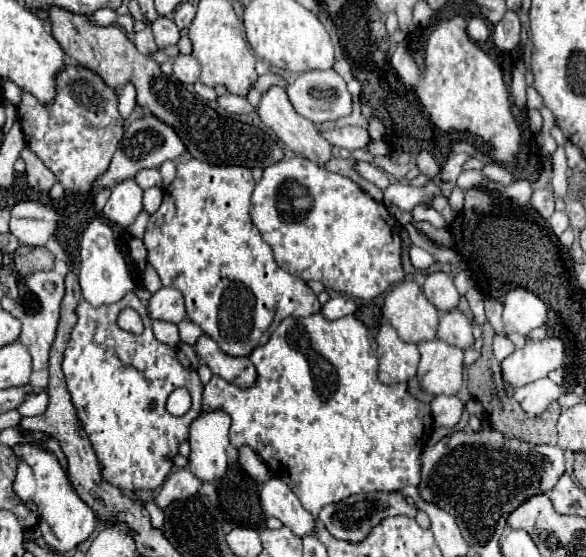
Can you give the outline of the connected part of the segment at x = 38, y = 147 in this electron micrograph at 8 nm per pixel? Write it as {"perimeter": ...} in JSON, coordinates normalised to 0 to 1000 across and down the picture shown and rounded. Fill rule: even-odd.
{"perimeter":[[[114,115],[94,136],[101,165],[94,187],[67,187],[60,172],[36,162],[29,212],[39,230],[46,262],[73,287],[73,294],[97,316],[114,348],[145,348],[166,316],[172,316],[210,248],[210,208],[200,197],[200,169],[186,158],[166,129],[135,115]]]}

